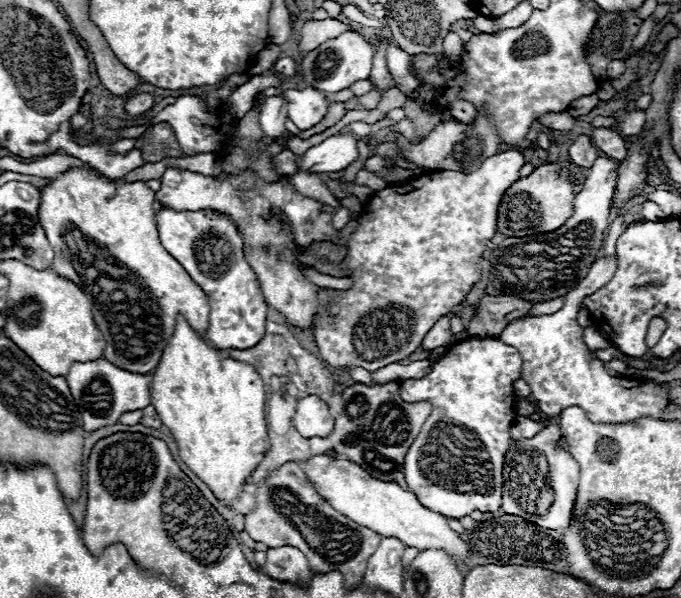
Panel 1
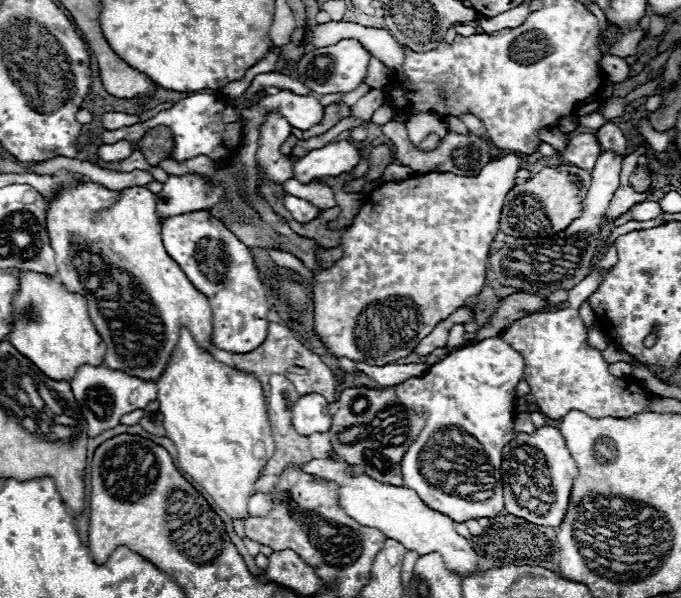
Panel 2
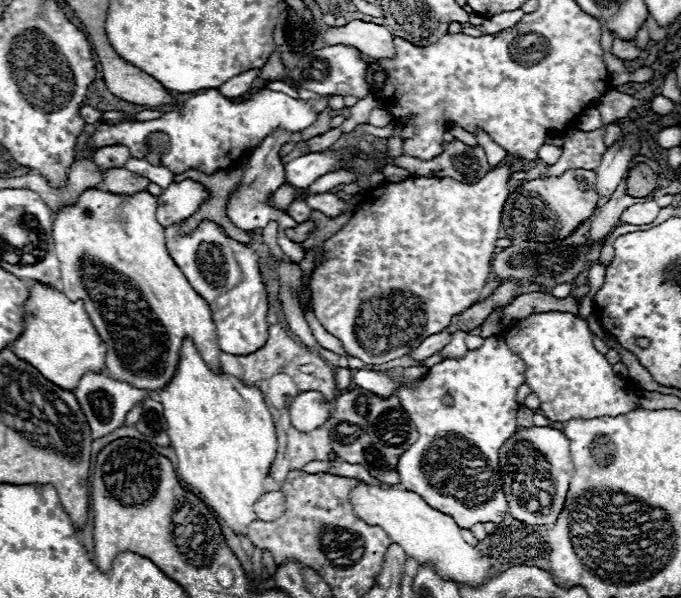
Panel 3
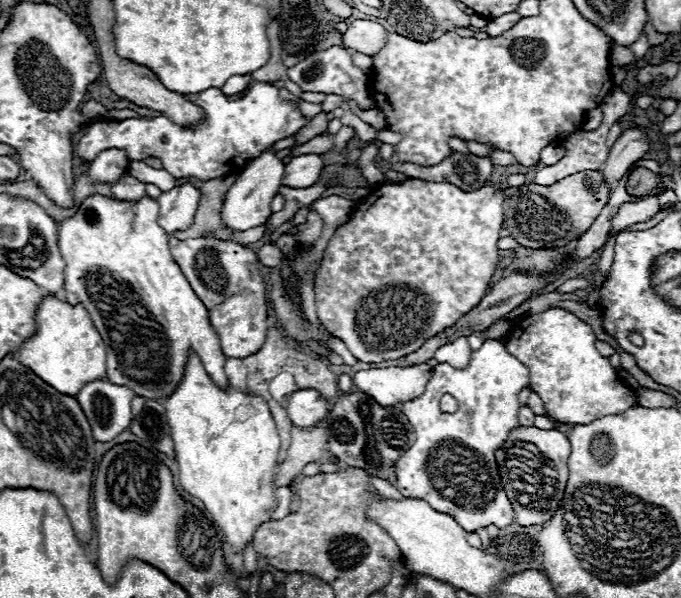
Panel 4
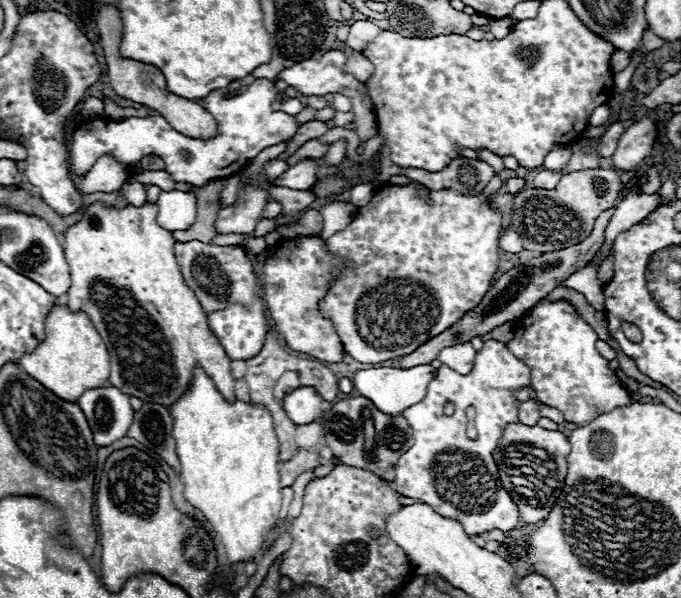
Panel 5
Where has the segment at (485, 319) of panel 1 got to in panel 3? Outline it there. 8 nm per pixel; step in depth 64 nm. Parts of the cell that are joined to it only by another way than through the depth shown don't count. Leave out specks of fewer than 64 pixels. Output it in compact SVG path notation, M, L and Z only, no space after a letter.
M532 292L532 294L520 294L510 306L506 306L502 310L502 324L508 326L514 320L522 320L522 318L526 318L530 314L540 314L540 312L550 312L550 310L572 312L572 314L580 316L578 302L572 296L554 298L550 294Z

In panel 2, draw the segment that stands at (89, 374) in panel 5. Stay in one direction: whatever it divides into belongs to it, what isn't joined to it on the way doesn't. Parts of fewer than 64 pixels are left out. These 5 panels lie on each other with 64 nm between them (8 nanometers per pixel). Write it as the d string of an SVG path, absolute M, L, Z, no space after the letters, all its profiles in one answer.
M42 274L16 276L20 280L20 294L14 298L14 328L8 342L52 380L72 382L80 366L100 366L106 346L88 316L84 298L66 292L60 282Z

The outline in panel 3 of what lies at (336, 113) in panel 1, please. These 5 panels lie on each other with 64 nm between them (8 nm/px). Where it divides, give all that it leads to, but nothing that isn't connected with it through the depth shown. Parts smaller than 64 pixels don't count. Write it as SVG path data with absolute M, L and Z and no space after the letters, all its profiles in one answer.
M330 108L322 110L322 112L318 114L316 122L300 132L300 140L310 140L310 138L314 138L314 136L320 136L320 134L328 132L328 130L330 130L330 120L332 120L332 114L330 114L330 112L332 112Z

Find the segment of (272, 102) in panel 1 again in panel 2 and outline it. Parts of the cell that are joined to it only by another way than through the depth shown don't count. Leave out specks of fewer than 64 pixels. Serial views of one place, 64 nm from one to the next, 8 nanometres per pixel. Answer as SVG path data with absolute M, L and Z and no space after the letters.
M270 116L268 122L262 126L256 150L256 168L260 180L268 178L276 184L282 184L288 178L292 178L292 164L296 160L280 154L280 146L286 142L290 134L292 128L280 116Z

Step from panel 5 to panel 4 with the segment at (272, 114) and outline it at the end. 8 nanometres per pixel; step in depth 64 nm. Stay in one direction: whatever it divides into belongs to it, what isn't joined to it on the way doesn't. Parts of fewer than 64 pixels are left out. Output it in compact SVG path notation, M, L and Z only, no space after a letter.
M254 82L244 90L242 98L226 98L222 90L210 88L194 96L196 106L200 106L208 122L196 130L184 130L172 124L166 116L156 118L128 118L128 120L106 120L94 122L86 128L86 134L76 142L74 154L90 164L102 150L118 148L126 152L128 160L144 160L148 156L158 156L174 178L198 178L212 180L218 176L234 174L244 168L252 158L262 154L270 144L288 138L308 122L302 118L300 110L290 102L282 102L278 88L270 82Z

